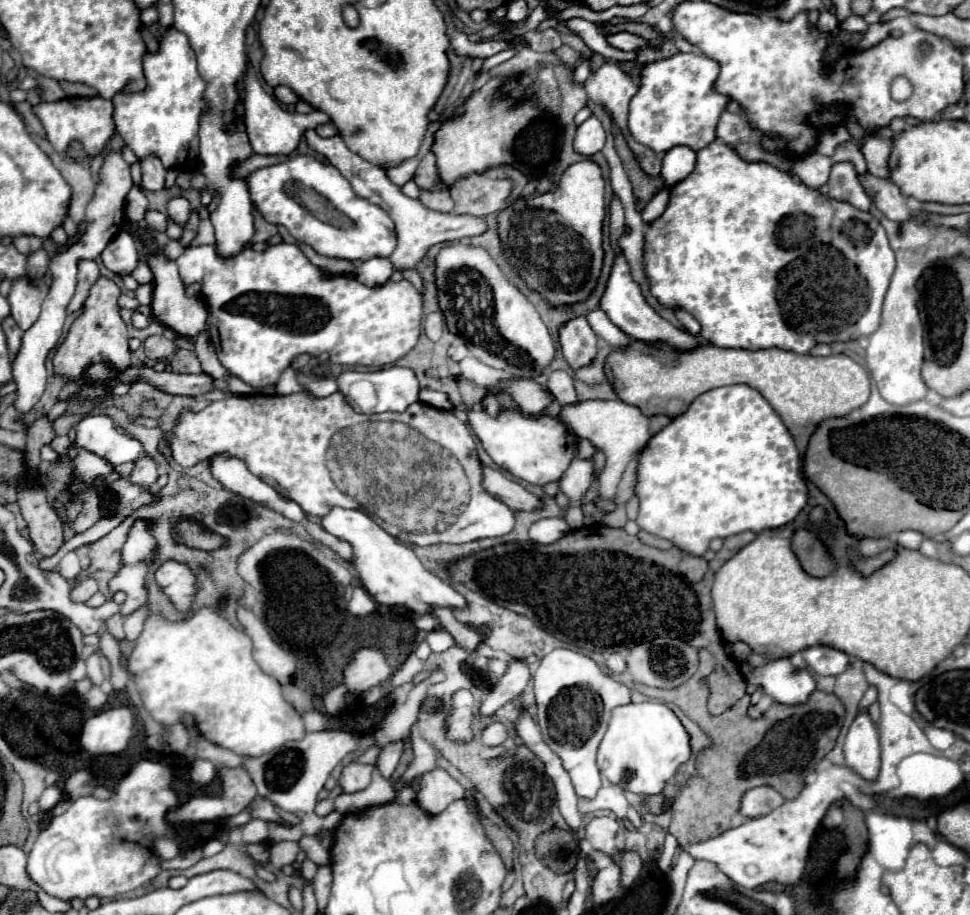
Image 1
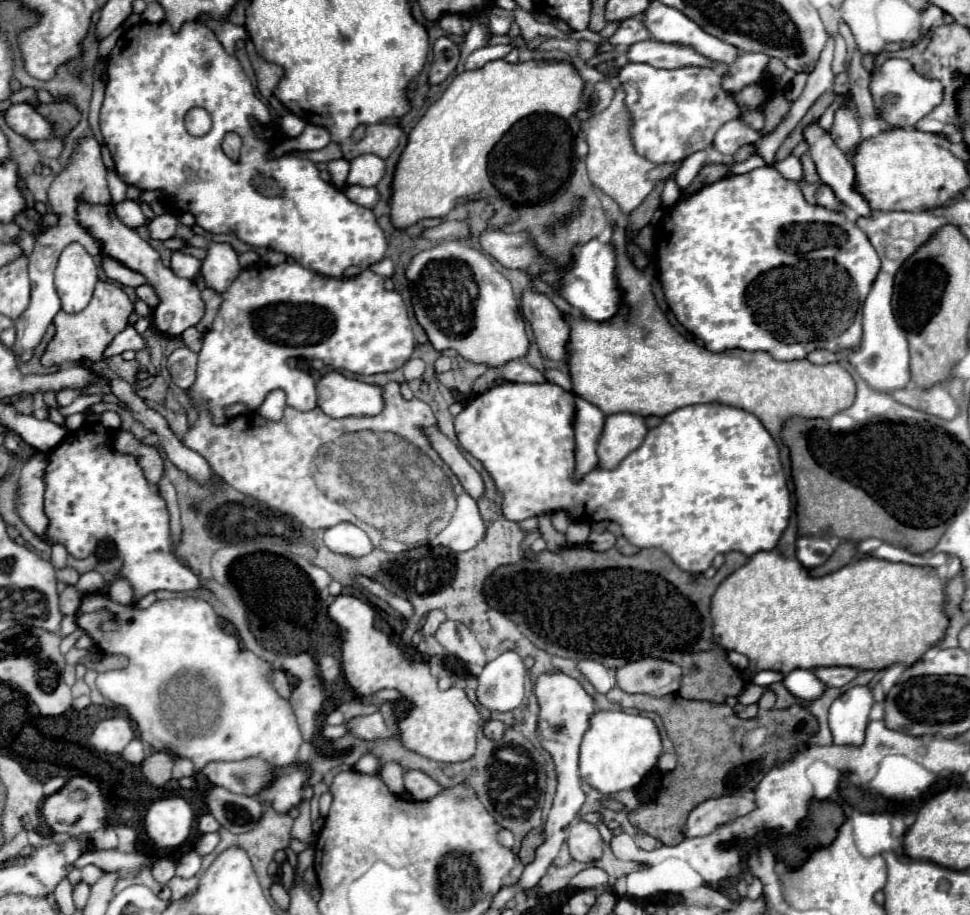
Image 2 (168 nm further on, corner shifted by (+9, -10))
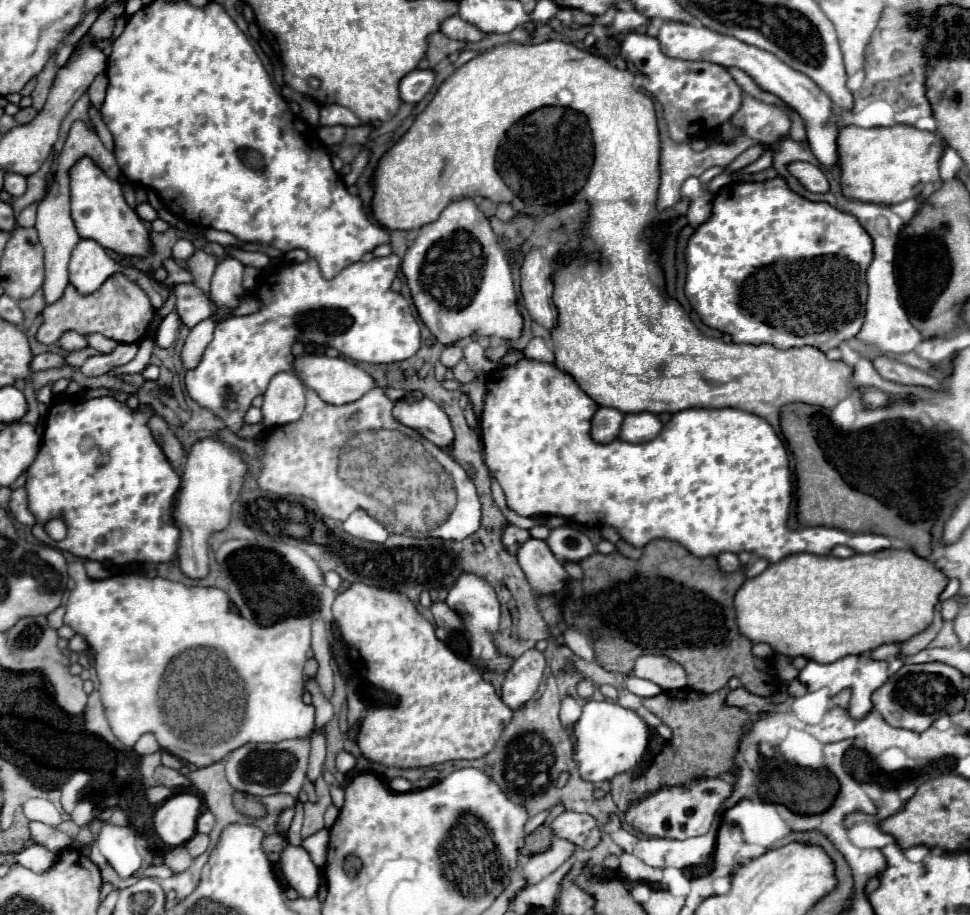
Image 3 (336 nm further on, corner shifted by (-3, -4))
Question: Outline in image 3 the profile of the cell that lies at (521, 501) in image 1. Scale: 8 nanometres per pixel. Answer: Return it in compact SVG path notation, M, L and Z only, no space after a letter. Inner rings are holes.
M401 398L395 404L395 418L405 426L415 428L423 438L437 444L439 448L453 448L455 432L451 420L433 400L423 398L417 402L405 402L405 398Z

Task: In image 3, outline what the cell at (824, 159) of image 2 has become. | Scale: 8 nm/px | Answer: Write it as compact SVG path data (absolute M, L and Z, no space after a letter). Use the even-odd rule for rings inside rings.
M663 24L659 34L657 34L661 52L669 58L677 60L703 60L703 62L713 62L721 66L737 66L745 70L763 90L777 94L783 102L787 102L791 108L797 110L797 114L805 122L807 130L807 140L811 152L817 156L817 160L827 166L829 170L839 172L839 148L837 148L837 138L839 138L839 126L831 122L833 118L833 106L831 98L803 72L795 72L793 68L787 68L779 58L771 56L769 52L763 52L761 48L743 44L735 40L733 36L723 36L719 32L711 32L709 28L703 26L691 26L691 24Z

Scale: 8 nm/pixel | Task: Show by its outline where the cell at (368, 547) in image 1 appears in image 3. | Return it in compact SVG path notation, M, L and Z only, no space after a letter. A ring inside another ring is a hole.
M355 510L345 522L343 522L343 530L359 540L367 540L367 542L383 542L387 540L387 530L375 522L365 510Z

